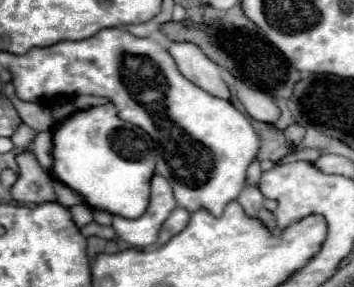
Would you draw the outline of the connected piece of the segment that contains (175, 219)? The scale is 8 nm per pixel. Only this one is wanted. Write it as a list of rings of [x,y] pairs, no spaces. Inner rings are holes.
[[[177,207],[177,209],[169,215],[169,219],[163,223],[163,227],[161,227],[161,231],[159,231],[159,239],[157,239],[155,245],[165,245],[173,235],[177,235],[179,231],[185,229],[187,221],[189,221],[189,211],[183,209],[183,207]]]

